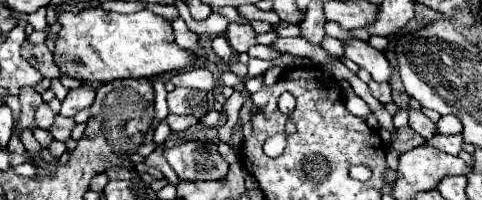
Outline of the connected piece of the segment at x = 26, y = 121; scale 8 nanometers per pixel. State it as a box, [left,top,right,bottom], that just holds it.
[18,86,42,129]

